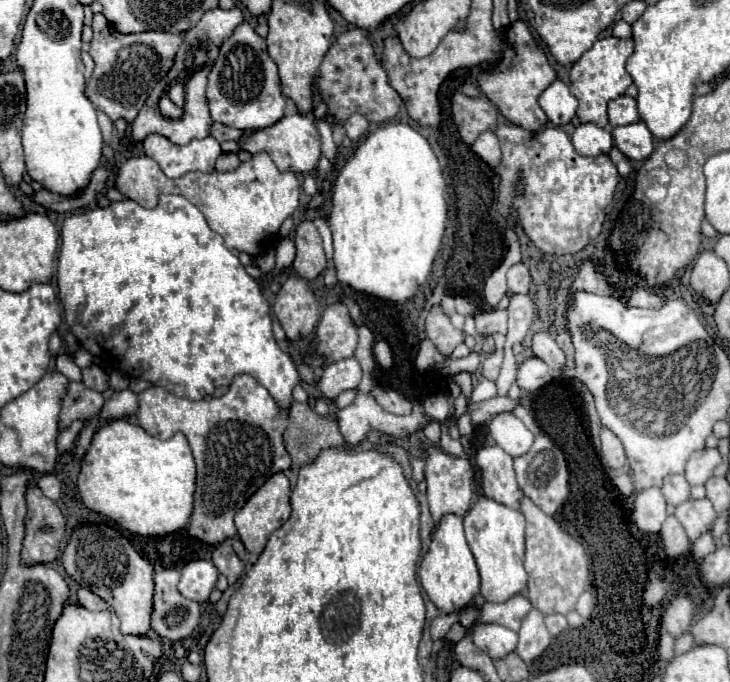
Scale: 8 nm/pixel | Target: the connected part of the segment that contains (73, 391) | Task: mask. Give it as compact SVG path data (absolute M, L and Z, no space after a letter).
M70 382L68 394L62 400L60 428L68 428L74 420L88 420L100 412L104 398L100 392L86 388L82 382Z

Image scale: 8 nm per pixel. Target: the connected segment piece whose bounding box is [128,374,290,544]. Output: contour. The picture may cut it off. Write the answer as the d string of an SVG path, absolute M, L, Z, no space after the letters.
M248 374L236 376L230 390L220 396L218 402L178 398L160 386L152 386L140 394L140 408L128 420L160 440L172 438L176 432L188 438L198 470L188 534L204 544L220 544L236 536L234 514L270 476L290 468L290 456L282 444L288 414L280 410L268 390Z

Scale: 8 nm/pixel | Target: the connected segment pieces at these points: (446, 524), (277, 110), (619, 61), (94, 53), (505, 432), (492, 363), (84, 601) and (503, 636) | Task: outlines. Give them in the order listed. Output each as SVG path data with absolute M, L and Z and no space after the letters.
M448 514L442 518L440 526L434 530L430 550L422 558L418 576L420 576L420 582L422 582L428 598L444 614L458 612L474 602L474 596L480 592L480 574L478 574L476 560L470 552L470 546L464 538L464 528L462 528L460 516Z
M248 20L236 26L236 32L220 46L220 54L210 68L206 100L212 120L238 130L258 130L276 124L286 110L286 100L280 92L280 78L272 58L268 58L266 42L260 38Z
M610 36L610 38L596 40L596 44L588 52L584 52L584 56L572 66L570 92L580 102L578 112L576 112L580 122L592 122L596 126L608 128L608 114L606 114L608 102L622 96L626 88L632 84L632 76L626 72L626 62L632 52L634 52L632 38L622 40L622 38Z
M94 14L94 38L90 42L90 56L96 62L94 74L86 84L86 96L94 106L108 114L114 122L126 118L132 122L140 112L144 100L152 88L168 74L174 64L174 56L182 44L182 36L170 32L140 32L140 34L120 34L102 14Z
M498 414L498 416L494 416L488 428L490 428L490 434L496 440L496 444L500 448L504 448L514 458L524 456L534 444L532 432L514 414Z
M498 346L498 350L494 354L484 356L484 362L482 362L482 374L484 374L484 378L496 382L496 378L500 374L500 366L502 366L502 348Z
M80 588L76 594L78 594L78 602L88 610L106 610L108 608L108 604L100 596L96 596L94 592L90 592L86 588Z
M498 624L478 626L470 636L472 636L474 644L494 660L506 658L508 654L512 654L518 644L518 634L512 632L510 628L504 628Z

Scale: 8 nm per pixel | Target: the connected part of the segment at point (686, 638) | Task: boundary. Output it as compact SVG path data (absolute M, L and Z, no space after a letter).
M686 632L686 634L682 634L682 636L678 636L678 638L676 638L674 654L676 654L676 656L680 656L680 654L684 654L684 652L692 650L692 648L694 648L694 640L692 640L692 636Z

